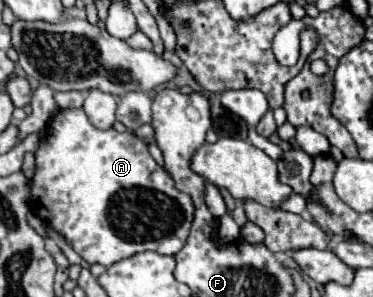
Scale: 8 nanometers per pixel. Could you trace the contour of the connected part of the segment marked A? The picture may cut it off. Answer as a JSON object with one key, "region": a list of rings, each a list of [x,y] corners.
{"region":[[[61,109],[43,131],[35,151],[35,175],[29,185],[31,211],[49,223],[87,263],[101,263],[105,267],[143,251],[157,251],[161,255],[179,253],[193,221],[189,195],[173,187],[173,179],[149,155],[147,143],[131,131],[97,131],[83,109]]]}

